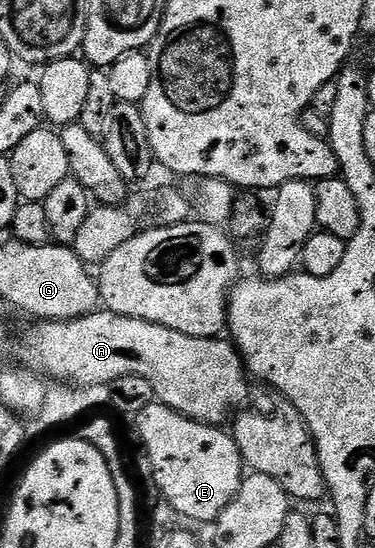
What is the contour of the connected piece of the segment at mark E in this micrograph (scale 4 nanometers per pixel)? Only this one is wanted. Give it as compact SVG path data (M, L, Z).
M159 401L139 411L134 423L162 499L185 520L215 524L238 493L246 474L246 464L231 434L223 426L199 423Z

